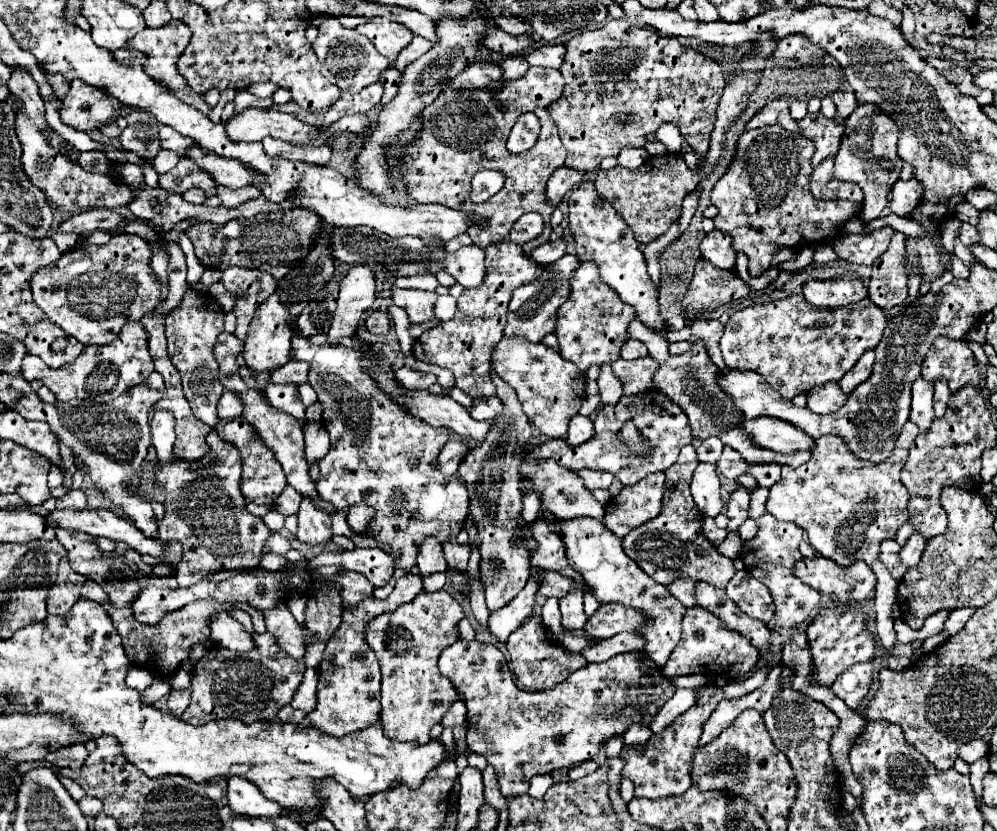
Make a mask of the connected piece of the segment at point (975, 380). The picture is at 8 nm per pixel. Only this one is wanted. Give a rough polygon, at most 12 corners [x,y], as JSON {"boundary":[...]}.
{"boundary":[[938,336],[922,362],[922,376],[944,376],[950,390],[980,384],[966,340]]}

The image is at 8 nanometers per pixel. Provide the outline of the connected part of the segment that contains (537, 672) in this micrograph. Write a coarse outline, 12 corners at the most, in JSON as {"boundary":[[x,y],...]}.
{"boundary":[[528,618],[506,642],[528,690],[550,690],[588,664],[546,644]]}

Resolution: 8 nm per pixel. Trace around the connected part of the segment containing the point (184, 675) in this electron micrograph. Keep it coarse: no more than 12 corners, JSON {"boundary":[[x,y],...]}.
{"boundary":[[176,670],[170,676],[174,690],[190,688],[190,674],[186,670]]}

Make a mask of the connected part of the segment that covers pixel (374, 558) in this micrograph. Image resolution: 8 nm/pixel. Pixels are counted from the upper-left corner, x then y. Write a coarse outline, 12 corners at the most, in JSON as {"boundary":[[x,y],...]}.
{"boundary":[[378,548],[324,552],[310,568],[338,564],[376,588],[394,576],[394,558]]}

